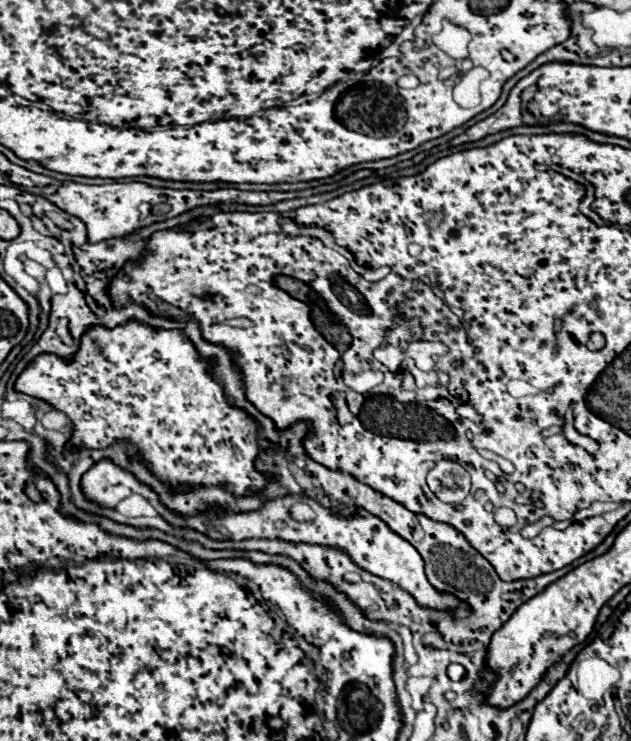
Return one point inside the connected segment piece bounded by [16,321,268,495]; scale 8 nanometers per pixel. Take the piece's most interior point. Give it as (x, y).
(132, 382)

